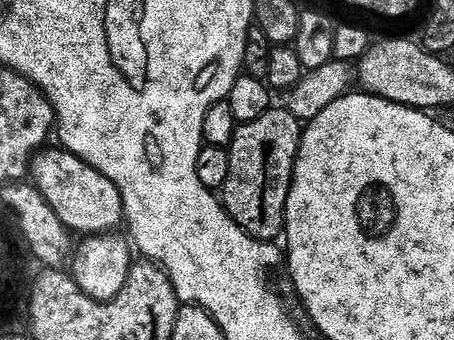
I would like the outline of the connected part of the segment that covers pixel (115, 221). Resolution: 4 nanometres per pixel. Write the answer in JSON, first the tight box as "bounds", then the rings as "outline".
{"bounds":[29,148,124,235],"outline":[[[44,148],[31,158],[29,177],[61,223],[75,235],[107,235],[118,230],[115,228],[120,228],[124,220],[123,200],[114,183],[66,149],[51,148]]]}

